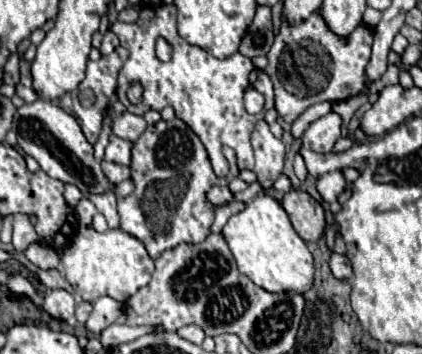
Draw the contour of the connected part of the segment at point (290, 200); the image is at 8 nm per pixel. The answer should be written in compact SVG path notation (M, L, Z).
M291 190L283 198L283 208L291 218L295 232L305 242L317 242L325 232L325 212L323 206L303 190Z

